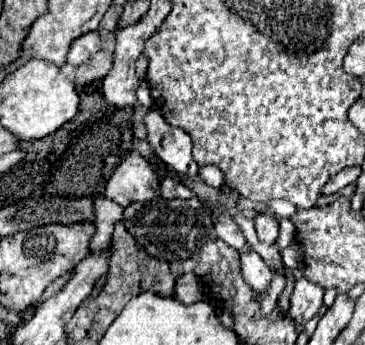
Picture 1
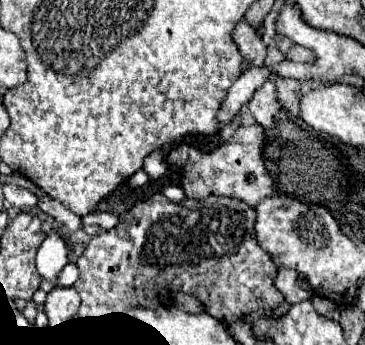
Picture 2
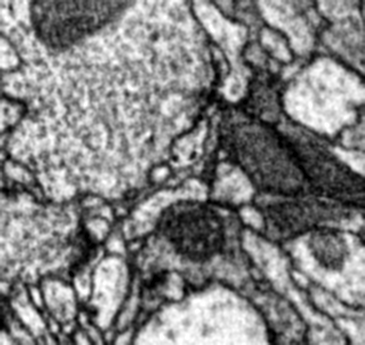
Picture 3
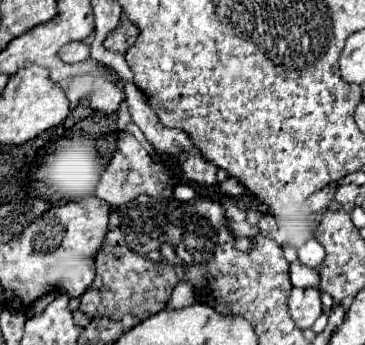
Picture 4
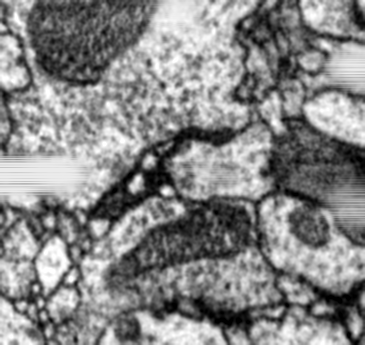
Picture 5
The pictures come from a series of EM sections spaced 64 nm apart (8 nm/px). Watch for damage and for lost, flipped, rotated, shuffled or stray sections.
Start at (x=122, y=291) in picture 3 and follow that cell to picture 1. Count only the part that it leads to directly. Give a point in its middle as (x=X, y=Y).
(x=255, y=271)

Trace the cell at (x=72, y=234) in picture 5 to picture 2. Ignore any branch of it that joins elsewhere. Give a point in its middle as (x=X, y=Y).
(x=68, y=223)

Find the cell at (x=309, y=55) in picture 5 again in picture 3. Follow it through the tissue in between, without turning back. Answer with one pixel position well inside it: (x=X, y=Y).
(x=277, y=45)

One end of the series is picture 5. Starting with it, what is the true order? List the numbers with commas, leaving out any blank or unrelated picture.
5, 2, 4, 1, 3

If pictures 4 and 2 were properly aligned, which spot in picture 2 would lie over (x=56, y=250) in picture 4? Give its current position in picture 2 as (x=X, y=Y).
(x=308, y=250)

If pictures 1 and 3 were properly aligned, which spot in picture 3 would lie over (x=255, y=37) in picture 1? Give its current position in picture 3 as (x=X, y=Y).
(x=109, y=37)

